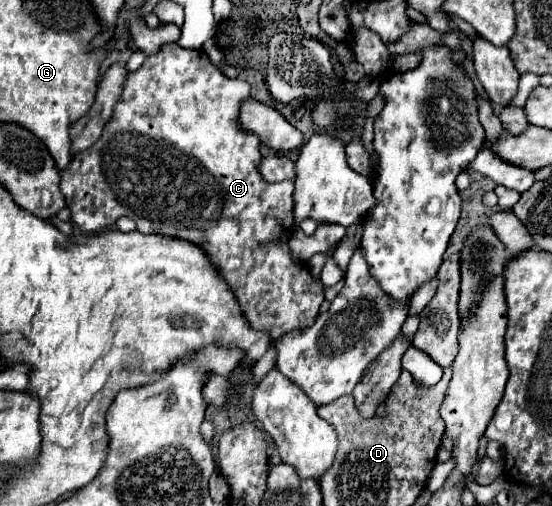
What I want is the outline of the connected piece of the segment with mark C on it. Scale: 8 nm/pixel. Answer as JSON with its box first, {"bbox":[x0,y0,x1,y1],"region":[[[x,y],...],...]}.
{"bbox":[61,45,323,341],"region":[[[163,45],[159,53],[147,57],[143,61],[143,65],[135,71],[129,73],[121,91],[119,101],[115,103],[113,115],[107,121],[103,135],[99,137],[99,141],[95,145],[91,145],[87,151],[77,153],[77,157],[73,157],[73,161],[67,165],[67,169],[61,171],[61,193],[67,201],[67,207],[71,209],[71,221],[77,223],[83,231],[99,231],[105,227],[115,225],[115,221],[119,217],[131,217],[137,223],[137,231],[139,233],[153,233],[153,235],[167,235],[167,237],[177,237],[177,239],[185,239],[191,241],[193,245],[201,247],[209,261],[219,269],[221,277],[227,281],[229,289],[235,293],[249,325],[257,331],[267,331],[271,341],[277,341],[279,337],[283,337],[283,333],[295,331],[295,329],[305,329],[311,327],[319,315],[319,305],[323,303],[323,285],[317,283],[309,269],[305,265],[301,265],[299,261],[295,261],[295,257],[289,251],[289,237],[293,235],[293,181],[283,181],[283,183],[267,183],[263,181],[263,177],[259,175],[259,161],[261,161],[261,153],[259,153],[259,139],[253,133],[245,133],[237,127],[237,117],[239,117],[239,107],[241,103],[251,97],[251,87],[247,81],[241,79],[229,79],[227,75],[223,75],[207,57],[205,51],[195,51],[195,49],[183,49],[181,45]]]}

